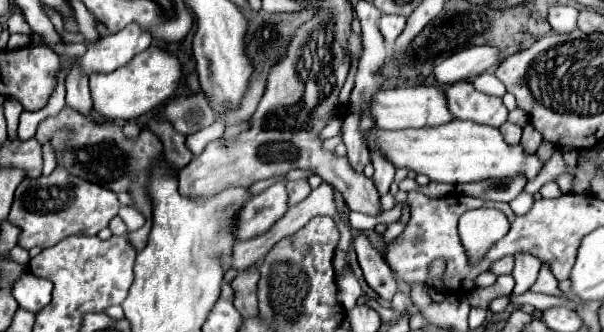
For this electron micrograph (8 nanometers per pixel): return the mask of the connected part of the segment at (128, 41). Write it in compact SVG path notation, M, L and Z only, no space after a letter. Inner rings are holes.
M131 24L117 34L99 38L95 42L85 40L87 52L79 56L79 68L83 74L107 74L125 66L135 54L147 50L151 46L151 34L139 30L139 26Z

